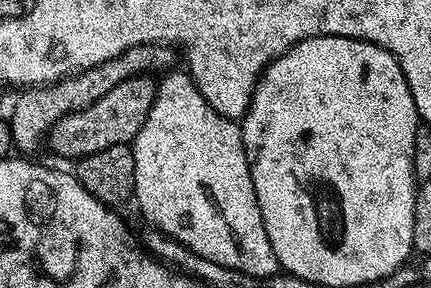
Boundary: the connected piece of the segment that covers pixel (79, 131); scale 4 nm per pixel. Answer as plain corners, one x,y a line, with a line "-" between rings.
152,75
127,78
119,82
115,90
107,90
107,94
99,98
99,102
91,102
91,106
67,114
62,120
55,122
47,137
47,148
65,160
77,162
82,156
95,154
109,146
132,145
143,122
147,122
147,114
156,97
157,84

